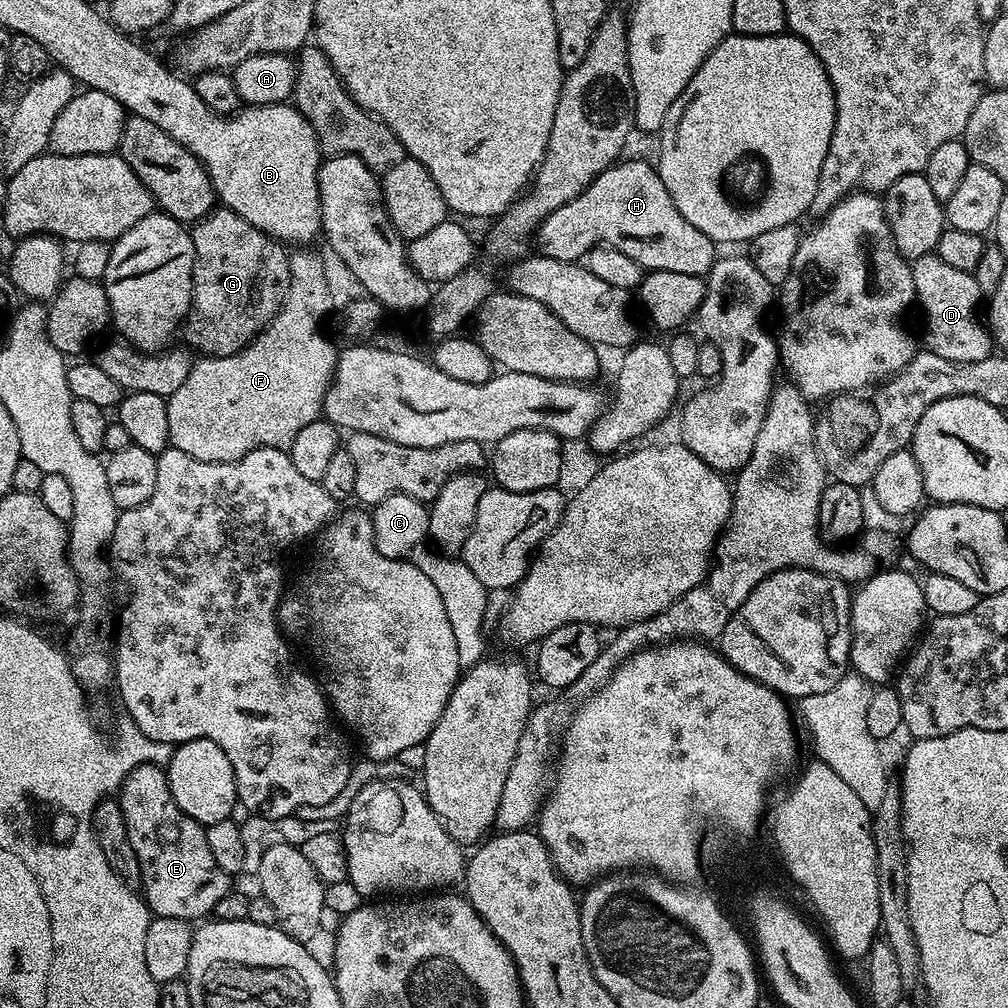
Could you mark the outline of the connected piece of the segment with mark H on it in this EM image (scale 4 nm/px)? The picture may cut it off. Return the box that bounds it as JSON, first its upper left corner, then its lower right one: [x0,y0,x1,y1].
[534,158,718,277]

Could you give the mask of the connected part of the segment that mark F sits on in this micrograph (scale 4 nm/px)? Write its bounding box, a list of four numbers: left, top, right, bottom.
[167,250,338,462]

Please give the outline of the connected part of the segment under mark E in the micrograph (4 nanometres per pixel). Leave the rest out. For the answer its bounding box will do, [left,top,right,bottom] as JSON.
[118,764,230,922]

